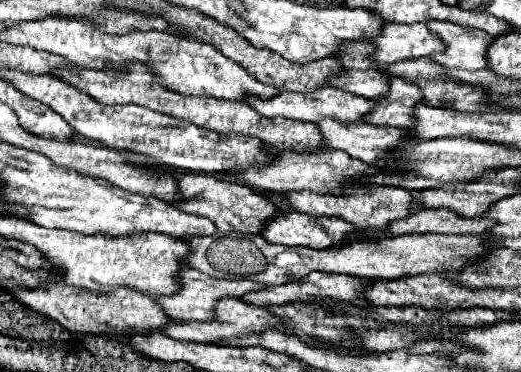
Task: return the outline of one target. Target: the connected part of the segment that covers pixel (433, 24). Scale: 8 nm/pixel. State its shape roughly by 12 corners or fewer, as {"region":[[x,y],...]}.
{"region":[[426,21],[444,41],[432,61],[484,69],[492,35],[450,21]]}

